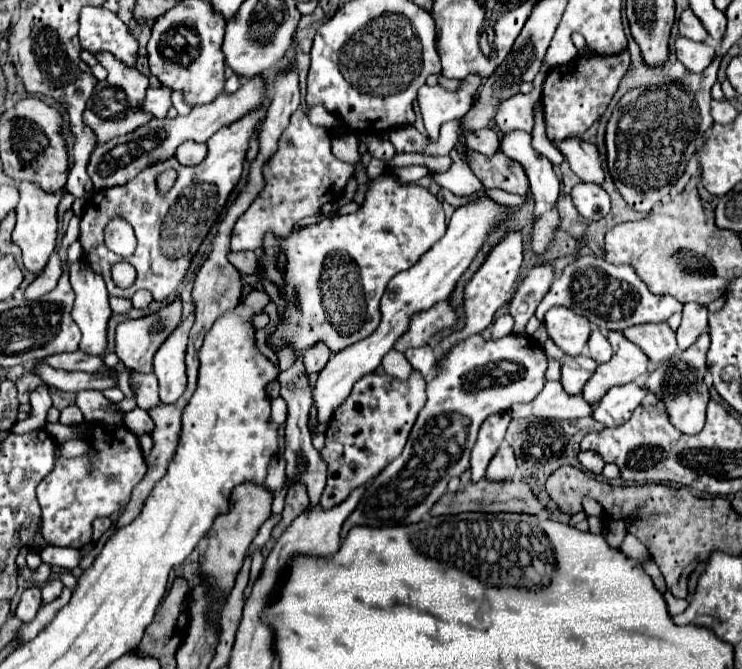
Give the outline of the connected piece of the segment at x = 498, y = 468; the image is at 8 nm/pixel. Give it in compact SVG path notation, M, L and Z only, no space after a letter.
M501 446L487 466L489 480L513 480L517 476L515 450L511 446Z

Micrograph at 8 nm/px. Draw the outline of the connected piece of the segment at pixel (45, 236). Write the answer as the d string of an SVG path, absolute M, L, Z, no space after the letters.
M19 182L19 204L15 206L17 212L17 224L13 230L13 242L23 250L23 266L33 272L39 274L49 256L55 250L55 238L57 238L57 206L63 198L63 190L61 192L45 192L41 190L37 184L33 182Z

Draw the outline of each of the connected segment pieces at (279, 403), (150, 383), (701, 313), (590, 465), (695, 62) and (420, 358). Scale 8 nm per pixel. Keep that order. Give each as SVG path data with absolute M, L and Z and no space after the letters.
M279 396L271 400L271 422L285 424L285 420L287 420L287 402Z
M131 372L129 380L137 392L137 406L143 410L153 408L153 404L159 404L159 392L157 392L157 378L153 374L143 372Z
M695 302L683 306L683 320L677 328L677 344L687 350L707 330L707 308Z
M579 452L577 458L579 458L579 464L593 474L601 474L605 466L605 462L601 460L601 456L597 456L597 452Z
M679 36L675 42L675 54L691 72L703 72L715 58L715 48L709 44L697 44L689 38Z
M431 346L409 348L409 350L405 352L405 356L407 356L407 360L411 362L411 366L413 366L413 368L417 368L417 370L421 370L421 372L423 372L423 376L427 376L427 374L429 374L429 370L431 370L431 368L435 366L435 362L437 362L435 352L433 352L433 348L431 348Z

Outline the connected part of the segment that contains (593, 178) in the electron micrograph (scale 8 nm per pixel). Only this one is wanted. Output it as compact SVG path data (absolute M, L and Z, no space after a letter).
M569 138L569 140L563 140L561 144L557 144L557 148L565 156L565 160L569 162L571 170L581 178L581 182L603 184L605 174L601 168L599 152L593 144Z

